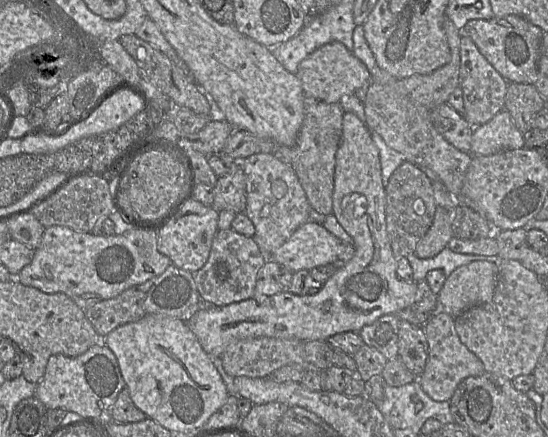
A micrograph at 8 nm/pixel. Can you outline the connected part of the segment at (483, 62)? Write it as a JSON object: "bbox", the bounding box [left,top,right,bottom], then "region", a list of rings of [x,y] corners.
{"bbox":[459,36,508,127],"region":[[[469,36],[460,39],[459,86],[463,91],[463,117],[472,126],[478,127],[491,120],[504,109],[508,89],[507,80],[480,53]]]}

